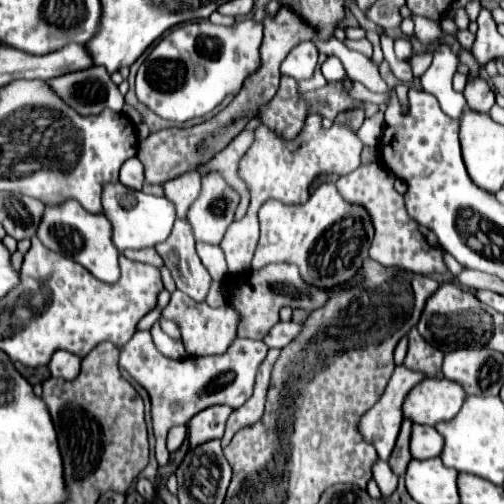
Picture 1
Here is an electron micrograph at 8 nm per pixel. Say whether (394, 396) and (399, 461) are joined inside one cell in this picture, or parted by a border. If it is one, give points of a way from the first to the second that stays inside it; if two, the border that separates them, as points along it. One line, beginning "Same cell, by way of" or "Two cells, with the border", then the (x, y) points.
Two cells, with the border (388, 461), (389, 458), (392, 456), (393, 450), (395, 449), (395, 444), (397, 438), (399, 437), (401, 424), (403, 423), (404, 419)

